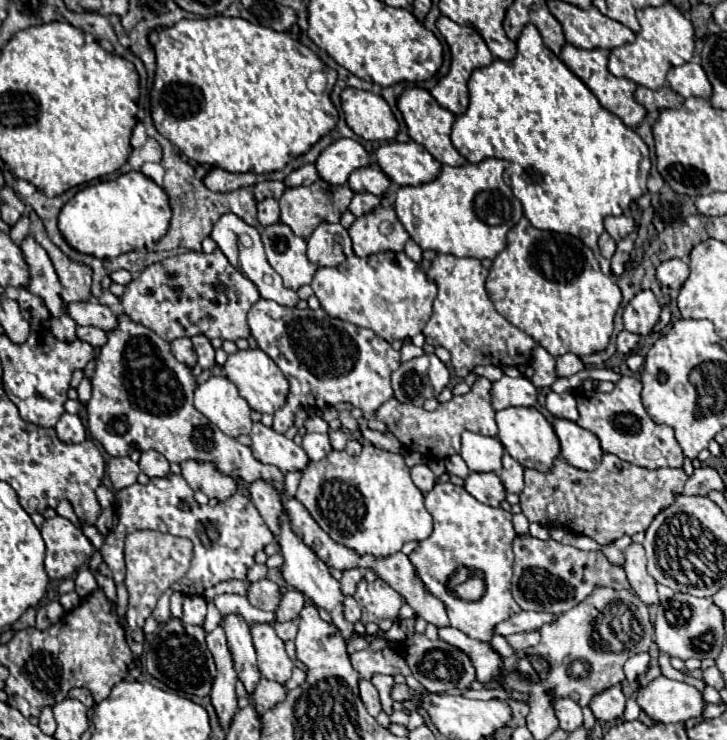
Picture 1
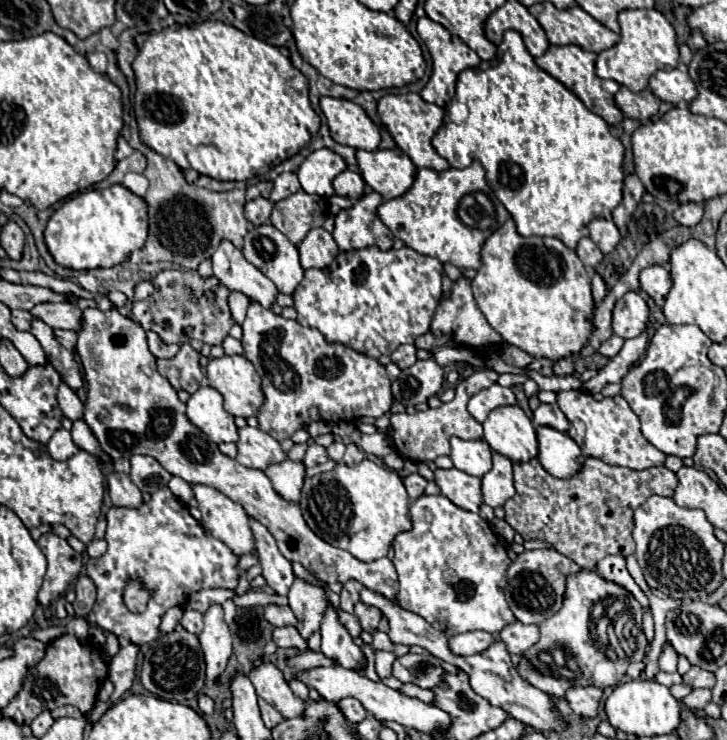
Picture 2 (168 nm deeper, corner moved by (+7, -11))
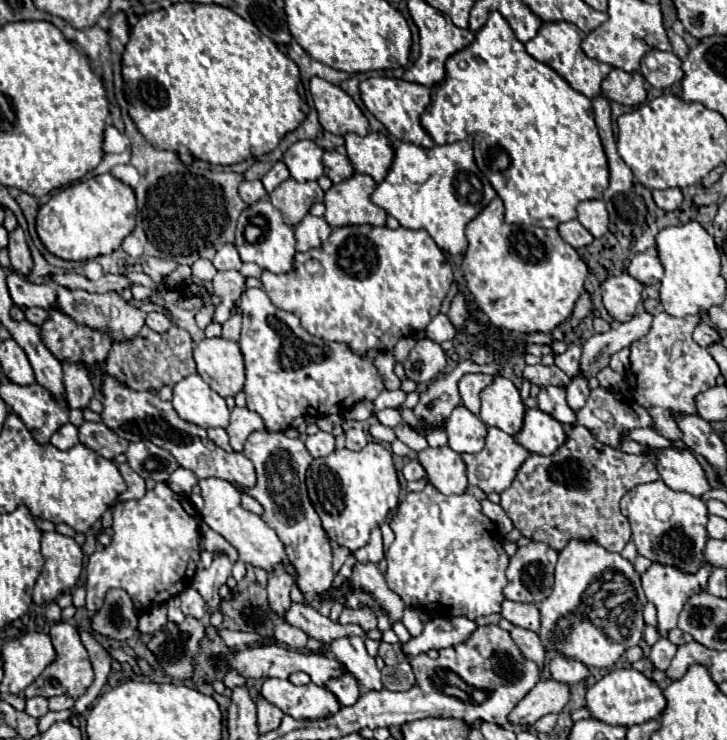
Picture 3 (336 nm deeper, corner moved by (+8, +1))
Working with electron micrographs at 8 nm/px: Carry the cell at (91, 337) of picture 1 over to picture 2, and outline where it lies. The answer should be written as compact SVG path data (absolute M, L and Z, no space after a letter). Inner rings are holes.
M54 330L58 342L64 346L64 348L70 348L70 352L74 352L74 344L76 344L76 332L70 332L70 330Z

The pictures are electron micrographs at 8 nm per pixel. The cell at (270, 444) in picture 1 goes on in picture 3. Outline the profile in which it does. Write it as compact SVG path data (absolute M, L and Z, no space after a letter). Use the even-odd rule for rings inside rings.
M235 406L231 410L231 420L225 430L229 434L229 442L231 442L233 450L241 452L247 436L255 430L263 430L263 420L261 420L261 416L257 416L257 412L251 412L249 408Z

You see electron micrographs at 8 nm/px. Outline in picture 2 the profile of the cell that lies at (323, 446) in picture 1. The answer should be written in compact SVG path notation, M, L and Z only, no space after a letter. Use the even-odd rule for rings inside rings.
M310 444L302 462L304 462L304 466L316 466L316 464L324 464L326 460L328 460L326 448L322 448L318 444Z

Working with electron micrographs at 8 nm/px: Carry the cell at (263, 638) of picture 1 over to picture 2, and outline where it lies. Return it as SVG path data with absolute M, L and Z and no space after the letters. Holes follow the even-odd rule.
M262 660L258 666L250 670L250 680L256 688L256 694L272 704L284 718L300 716L306 708L306 702L296 698L284 680L280 668L268 660Z

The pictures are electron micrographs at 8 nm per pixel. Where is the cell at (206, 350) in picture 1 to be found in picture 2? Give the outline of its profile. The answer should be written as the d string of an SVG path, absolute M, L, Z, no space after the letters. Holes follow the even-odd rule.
M182 344L172 360L158 360L158 372L168 378L176 390L186 390L190 394L194 394L204 380L200 354L190 344Z

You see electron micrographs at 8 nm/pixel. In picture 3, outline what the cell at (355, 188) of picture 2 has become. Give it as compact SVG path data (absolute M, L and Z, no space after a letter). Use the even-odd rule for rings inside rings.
M335 150L323 152L323 168L325 168L325 176L329 176L333 184L347 180L355 172L349 158L345 154L335 152Z

